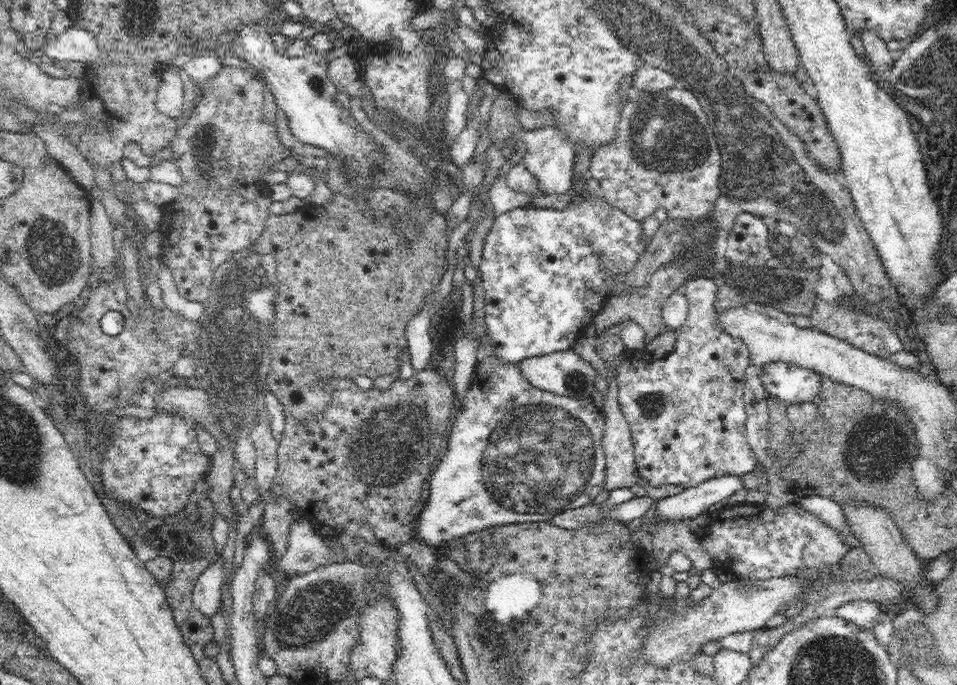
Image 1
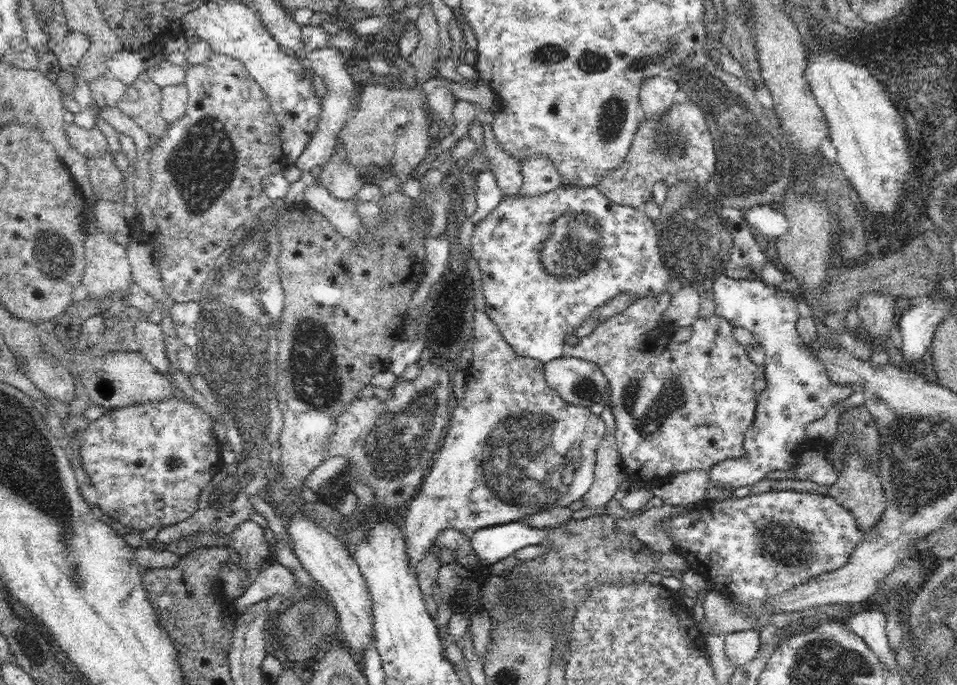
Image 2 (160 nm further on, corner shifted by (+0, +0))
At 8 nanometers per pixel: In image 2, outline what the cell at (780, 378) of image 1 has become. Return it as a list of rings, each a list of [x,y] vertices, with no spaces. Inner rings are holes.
[[[723,272],[715,278],[713,284],[715,315],[720,321],[726,321],[731,328],[740,326],[754,333],[754,339],[760,341],[765,351],[766,367],[764,378],[766,386],[757,396],[757,407],[754,422],[749,426],[745,434],[744,454],[737,459],[722,461],[713,465],[708,472],[708,488],[716,489],[716,485],[740,486],[750,485],[762,480],[774,470],[792,469],[800,452],[810,448],[814,442],[806,435],[806,426],[818,418],[824,418],[826,412],[835,404],[847,399],[853,392],[852,385],[837,385],[829,380],[826,368],[815,358],[814,353],[805,346],[803,339],[799,336],[796,324],[799,320],[798,302],[788,291],[775,288],[764,283],[761,278],[754,280],[736,280],[726,276]]]

